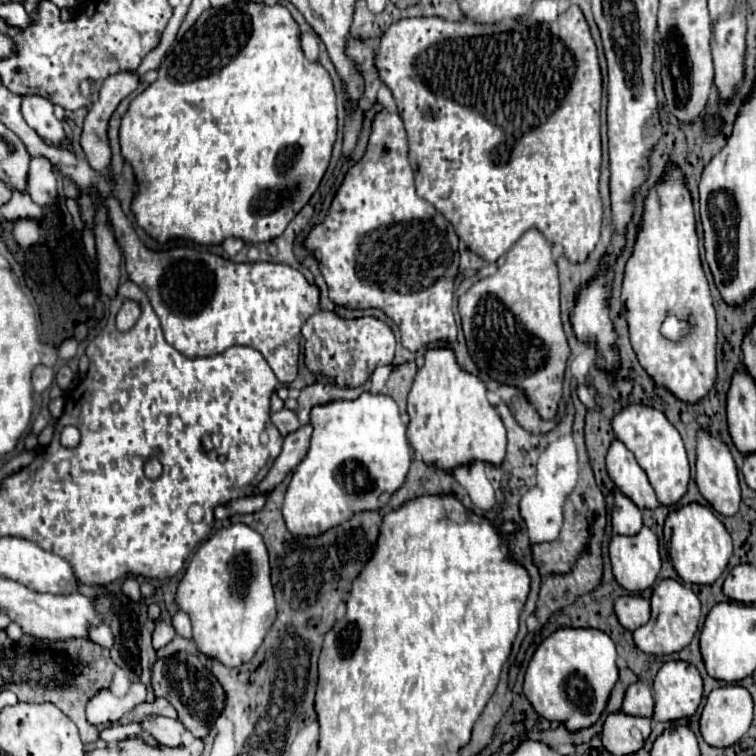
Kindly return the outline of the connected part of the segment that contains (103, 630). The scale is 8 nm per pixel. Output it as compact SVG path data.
M103 624L103 626L97 626L95 630L91 630L91 640L95 642L95 644L99 644L99 646L105 646L105 648L113 648L113 640L115 640L115 636L113 636L113 632L111 632L111 628L107 626L107 624Z

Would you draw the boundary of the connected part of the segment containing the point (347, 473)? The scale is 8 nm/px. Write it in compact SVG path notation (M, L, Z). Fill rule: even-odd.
M365 392L359 396L359 400L353 402L339 400L327 406L315 406L311 412L311 424L311 448L305 460L295 468L283 502L283 520L293 536L319 536L363 510L385 508L393 492L397 492L405 482L413 460L405 438L407 426L401 422L399 408L391 396Z

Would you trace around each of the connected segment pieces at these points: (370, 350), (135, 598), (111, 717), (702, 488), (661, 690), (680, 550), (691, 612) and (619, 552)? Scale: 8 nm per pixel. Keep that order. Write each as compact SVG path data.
M317 312L303 324L303 338L307 370L335 380L339 388L363 386L377 366L389 366L395 356L393 332L385 322L371 316L345 320L331 312Z
M125 578L122 590L133 602L139 602L143 599L140 591L140 585L135 578Z
M140 682L131 684L129 692L125 696L115 696L111 690L99 690L93 694L93 698L87 702L87 722L97 724L113 724L119 722L119 718L129 712L135 704L145 701L145 685Z
M707 430L697 432L697 468L695 468L695 482L703 498L723 516L733 516L741 504L741 486L737 478L735 460L725 442L711 436Z
M683 660L665 662L655 676L653 696L655 722L673 722L693 716L703 698L703 680L699 670Z
M691 502L687 506L671 510L667 514L664 526L671 528L669 560L683 582L713 584L725 572L733 554L733 544L723 522L711 512L711 508Z
M661 580L653 588L651 620L633 632L637 648L645 654L655 654L655 656L667 656L679 652L681 648L691 644L699 628L699 614L701 614L701 602L691 588L685 588L677 580Z
M643 526L635 536L613 536L609 558L615 580L629 592L651 588L661 570L657 536Z

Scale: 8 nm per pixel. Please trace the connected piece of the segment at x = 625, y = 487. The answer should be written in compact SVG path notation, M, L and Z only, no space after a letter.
M613 440L609 454L607 454L607 472L609 478L617 484L617 488L627 494L641 510L643 508L657 508L659 500L647 480L647 474L637 464L635 456L627 450L621 440Z

